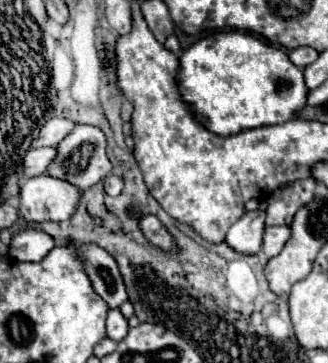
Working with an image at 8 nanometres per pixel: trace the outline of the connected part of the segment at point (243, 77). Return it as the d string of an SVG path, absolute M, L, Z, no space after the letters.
M216 32L192 44L188 50L184 50L180 56L178 82L180 82L182 100L190 104L192 112L206 128L210 128L220 136L234 136L244 130L252 130L260 126L284 124L296 118L298 110L306 106L306 94L308 94L302 70L290 62L286 52L268 46L262 40L242 32Z

